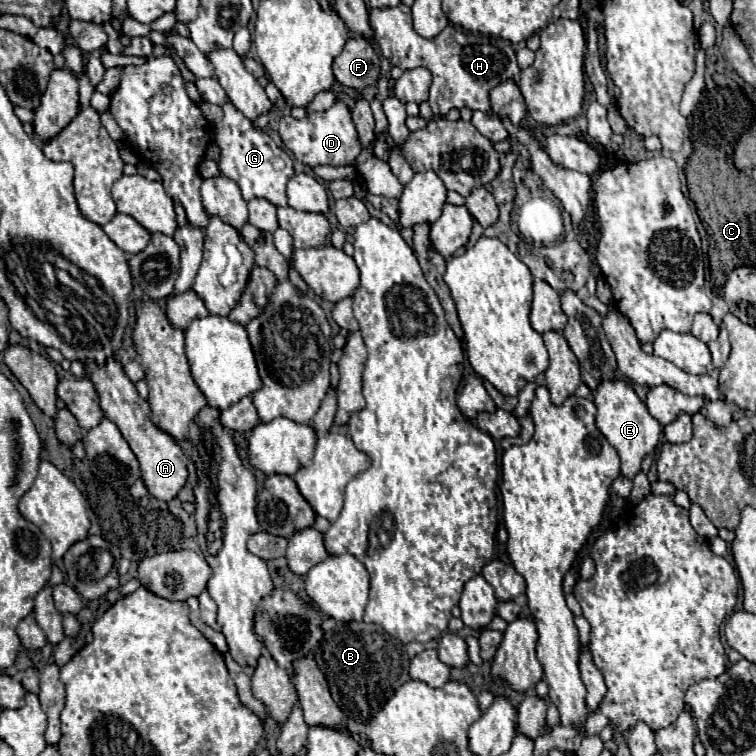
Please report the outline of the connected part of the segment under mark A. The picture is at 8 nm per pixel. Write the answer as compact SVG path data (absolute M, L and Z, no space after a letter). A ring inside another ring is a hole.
M108 362L104 364L104 368L96 368L96 364L86 364L86 368L90 370L90 380L94 382L100 394L100 408L104 410L106 418L110 418L118 426L118 430L130 444L132 452L136 454L140 462L140 470L142 470L142 480L148 492L156 500L164 500L164 502L172 500L188 480L188 466L186 466L188 460L182 448L174 442L172 436L168 436L166 432L162 432L158 426L152 424L148 402L140 398L134 384L126 378L126 374L122 372L118 364Z

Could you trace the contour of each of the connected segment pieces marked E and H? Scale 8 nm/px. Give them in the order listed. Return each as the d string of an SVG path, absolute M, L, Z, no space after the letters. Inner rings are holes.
M622 380L600 384L600 388L594 392L594 404L596 404L596 424L600 432L620 452L622 476L634 480L634 476L640 472L640 464L644 456L656 450L662 434L662 424L650 416L648 408L636 396L632 386Z
M406 4L386 10L370 12L370 26L374 30L374 38L380 44L384 58L392 62L403 71L424 66L432 72L432 86L430 86L430 108L434 116L444 116L450 108L470 108L488 112L488 92L492 86L502 82L500 74L514 74L516 70L516 54L508 40L498 42L492 36L474 34L456 30L454 26L446 26L436 38L426 40L418 36L412 28L412 12Z

